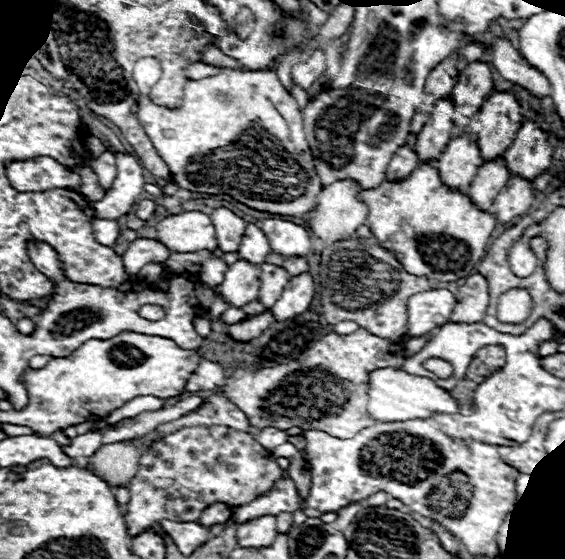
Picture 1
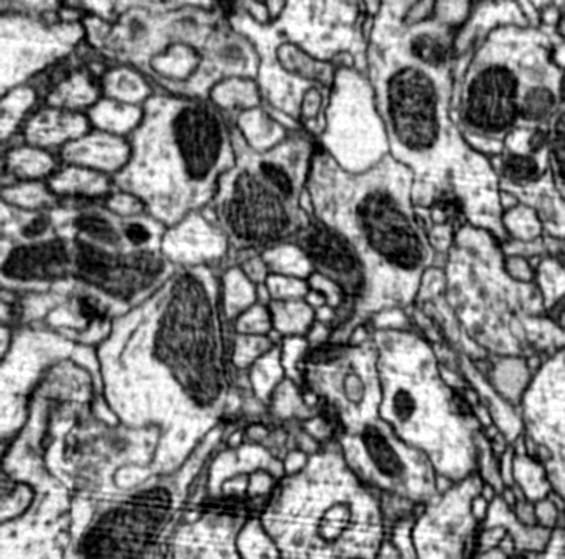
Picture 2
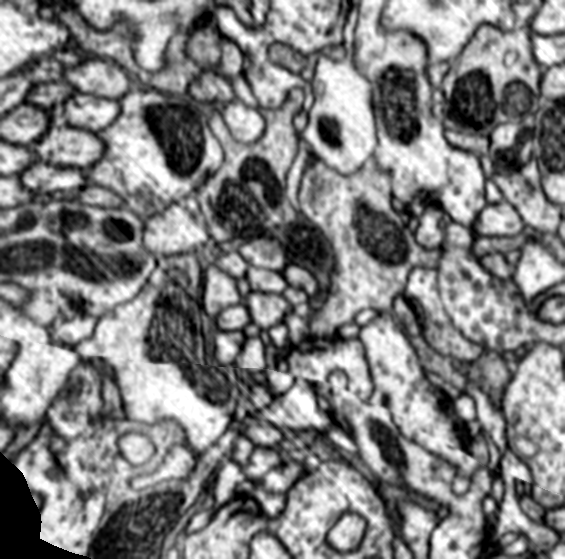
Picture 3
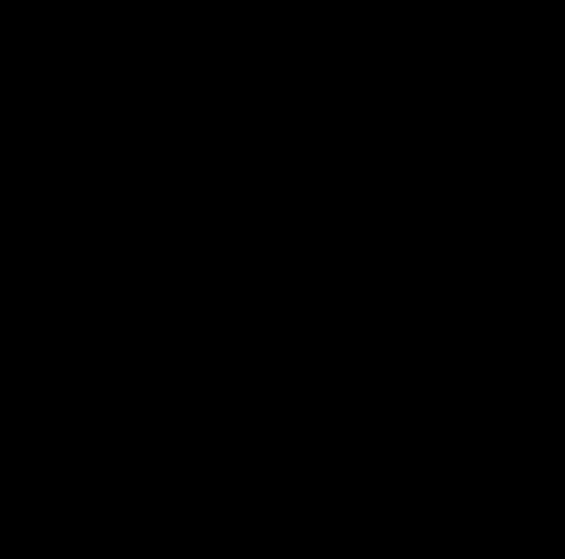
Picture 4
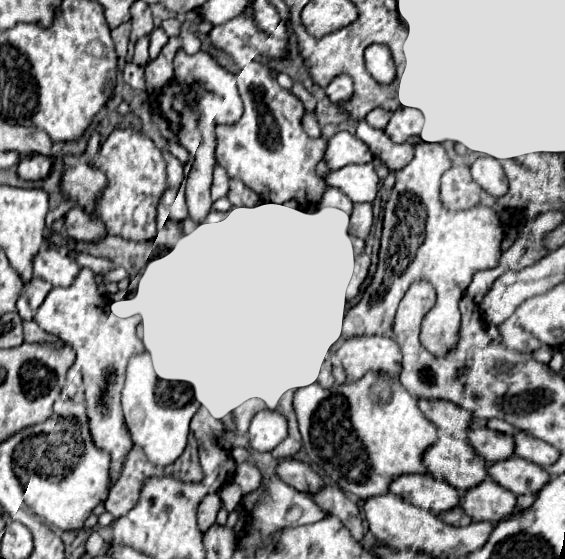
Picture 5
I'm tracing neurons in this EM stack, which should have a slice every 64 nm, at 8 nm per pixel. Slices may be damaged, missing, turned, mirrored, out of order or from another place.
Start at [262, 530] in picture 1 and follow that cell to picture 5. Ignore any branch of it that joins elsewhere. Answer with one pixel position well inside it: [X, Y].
[56, 266]

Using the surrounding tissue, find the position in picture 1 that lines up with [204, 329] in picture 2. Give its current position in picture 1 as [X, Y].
[261, 189]

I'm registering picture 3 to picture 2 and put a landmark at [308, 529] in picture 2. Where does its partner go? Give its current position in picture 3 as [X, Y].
[323, 533]

